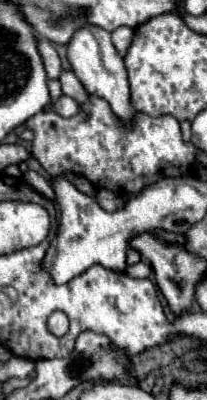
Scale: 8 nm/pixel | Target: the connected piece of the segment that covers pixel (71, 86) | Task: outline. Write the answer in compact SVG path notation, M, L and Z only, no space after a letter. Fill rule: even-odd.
M64 71L60 75L60 83L62 83L62 93L72 97L80 107L88 101L88 93L86 89L82 87L82 83L76 79L76 75L72 71Z

